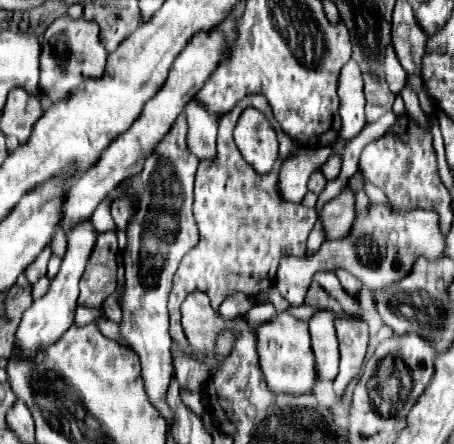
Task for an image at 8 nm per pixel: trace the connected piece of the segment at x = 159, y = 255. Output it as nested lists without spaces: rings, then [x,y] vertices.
[[[185,114],[177,118],[171,132],[157,144],[153,156],[147,158],[145,170],[129,180],[127,196],[137,196],[137,214],[127,228],[127,252],[123,258],[125,266],[125,288],[123,288],[123,322],[121,334],[129,346],[139,354],[143,366],[143,384],[149,402],[155,410],[173,426],[175,416],[167,406],[167,388],[173,376],[171,360],[171,336],[169,336],[169,312],[167,298],[171,292],[173,274],[181,258],[199,242],[195,218],[193,218],[193,178],[199,160],[187,150],[185,144]]]

